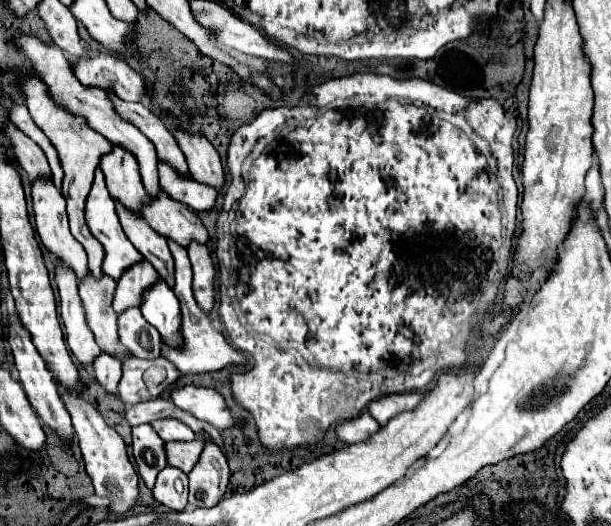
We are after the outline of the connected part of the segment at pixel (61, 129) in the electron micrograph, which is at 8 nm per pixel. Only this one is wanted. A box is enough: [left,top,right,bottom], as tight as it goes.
[21,78,113,278]

